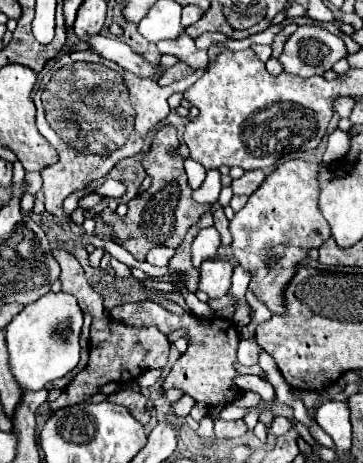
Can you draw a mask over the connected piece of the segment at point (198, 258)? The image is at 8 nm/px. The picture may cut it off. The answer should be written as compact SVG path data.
M203 228L199 230L199 234L195 236L193 244L191 244L191 260L195 264L195 268L201 266L201 262L211 260L217 256L217 248L219 248L219 234L215 228Z

